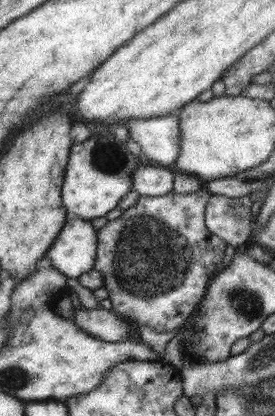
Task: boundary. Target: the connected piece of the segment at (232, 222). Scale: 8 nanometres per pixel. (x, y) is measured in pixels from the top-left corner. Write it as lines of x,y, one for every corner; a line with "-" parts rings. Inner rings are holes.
210,194
204,207
205,227
237,249
249,241
256,208
248,195
229,198

